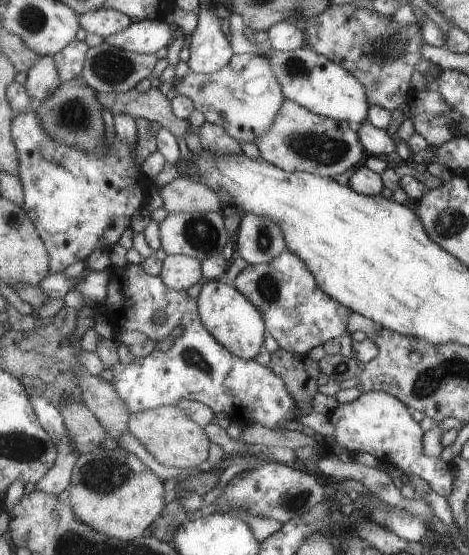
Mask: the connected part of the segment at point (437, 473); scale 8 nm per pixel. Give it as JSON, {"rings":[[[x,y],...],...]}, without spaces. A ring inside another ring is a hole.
{"rings":[[[363,392],[359,396],[354,395],[348,404],[338,405],[328,420],[335,427],[333,445],[344,448],[351,455],[369,453],[384,464],[392,465],[395,472],[418,475],[434,493],[448,497],[453,478],[451,463],[439,457],[422,455],[422,427],[401,399],[388,392]]]}

